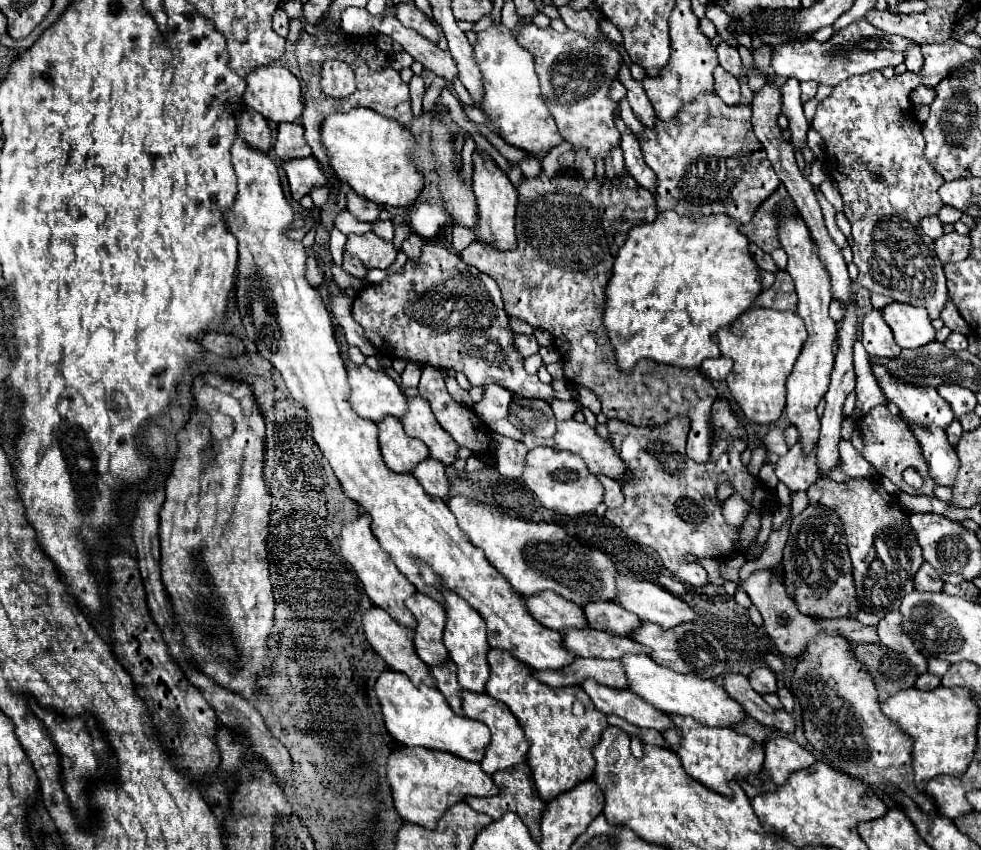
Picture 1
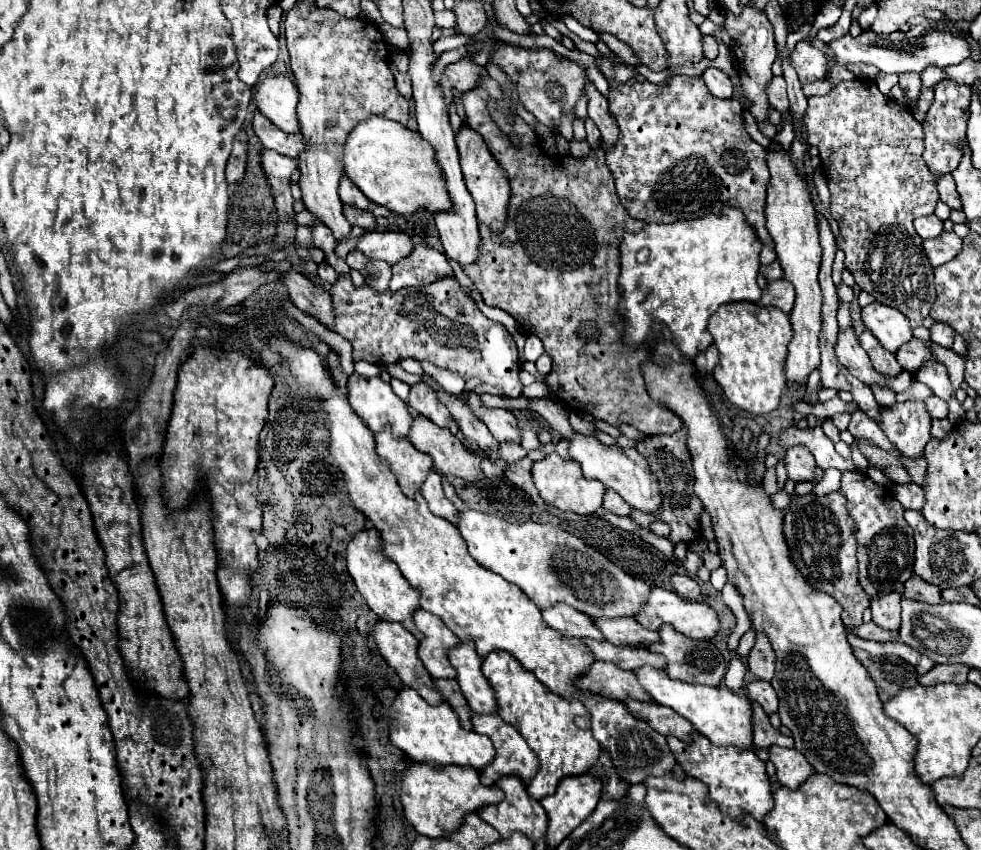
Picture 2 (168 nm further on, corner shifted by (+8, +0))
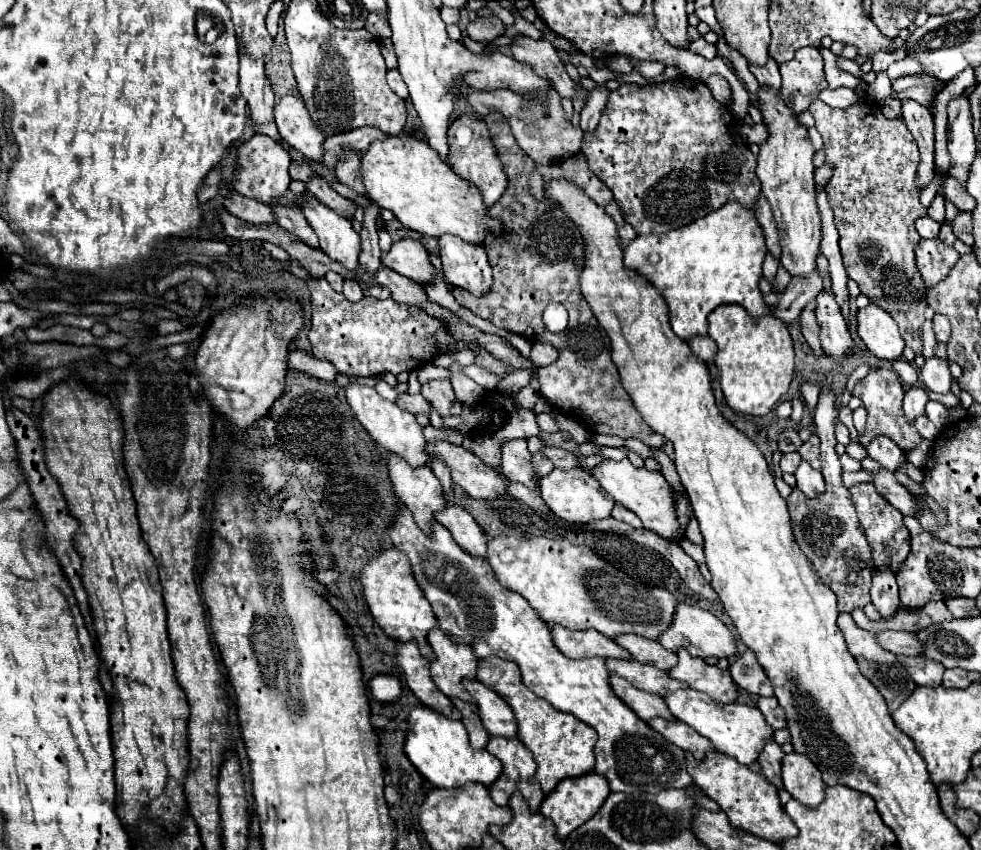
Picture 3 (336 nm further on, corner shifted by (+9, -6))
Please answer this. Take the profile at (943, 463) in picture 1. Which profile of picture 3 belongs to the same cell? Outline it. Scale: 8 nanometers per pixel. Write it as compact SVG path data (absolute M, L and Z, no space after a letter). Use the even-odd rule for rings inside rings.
M910 387L904 395L904 413L906 413L906 419L912 423L918 415L924 413L924 407L926 407L926 401L928 401L928 395L922 387Z

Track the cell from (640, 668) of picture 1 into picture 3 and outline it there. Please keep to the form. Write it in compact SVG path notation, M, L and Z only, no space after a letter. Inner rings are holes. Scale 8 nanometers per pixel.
M694 689L668 693L664 697L664 701L676 719L688 723L700 735L708 737L720 753L734 757L740 765L750 765L750 763L758 761L762 747L774 737L774 729L766 723L766 719L762 719L762 713L756 707L748 707L742 703L720 705L720 703L712 701L706 693L698 693Z

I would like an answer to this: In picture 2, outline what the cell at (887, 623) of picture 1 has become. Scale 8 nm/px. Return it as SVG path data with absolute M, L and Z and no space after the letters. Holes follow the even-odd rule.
M889 593L881 599L875 599L871 603L871 611L873 611L873 623L877 623L879 627L887 629L887 631L899 631L899 623L901 623L901 595L899 593Z

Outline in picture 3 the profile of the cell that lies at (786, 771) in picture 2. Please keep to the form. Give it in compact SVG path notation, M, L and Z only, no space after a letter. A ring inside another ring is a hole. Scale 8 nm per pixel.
M798 753L784 755L782 781L786 791L796 801L808 807L816 807L824 799L826 783L822 781L822 773L806 755L798 755Z

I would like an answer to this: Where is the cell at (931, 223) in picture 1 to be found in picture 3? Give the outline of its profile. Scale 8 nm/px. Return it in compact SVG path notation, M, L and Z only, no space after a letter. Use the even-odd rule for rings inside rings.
M926 215L926 217L920 217L920 219L916 221L916 231L918 231L918 235L924 237L924 239L934 239L934 237L938 237L940 223L934 221L934 219L930 219L930 217Z

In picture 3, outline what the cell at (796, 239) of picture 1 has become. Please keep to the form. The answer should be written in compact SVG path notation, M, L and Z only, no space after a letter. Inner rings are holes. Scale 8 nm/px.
M760 85L758 105L768 127L768 139L760 145L756 175L762 181L762 193L770 201L774 221L780 233L782 257L780 263L794 275L808 275L816 267L816 255L820 251L820 215L816 207L814 187L814 147L808 141L808 129L796 121L794 111L782 103L782 97L772 87Z

